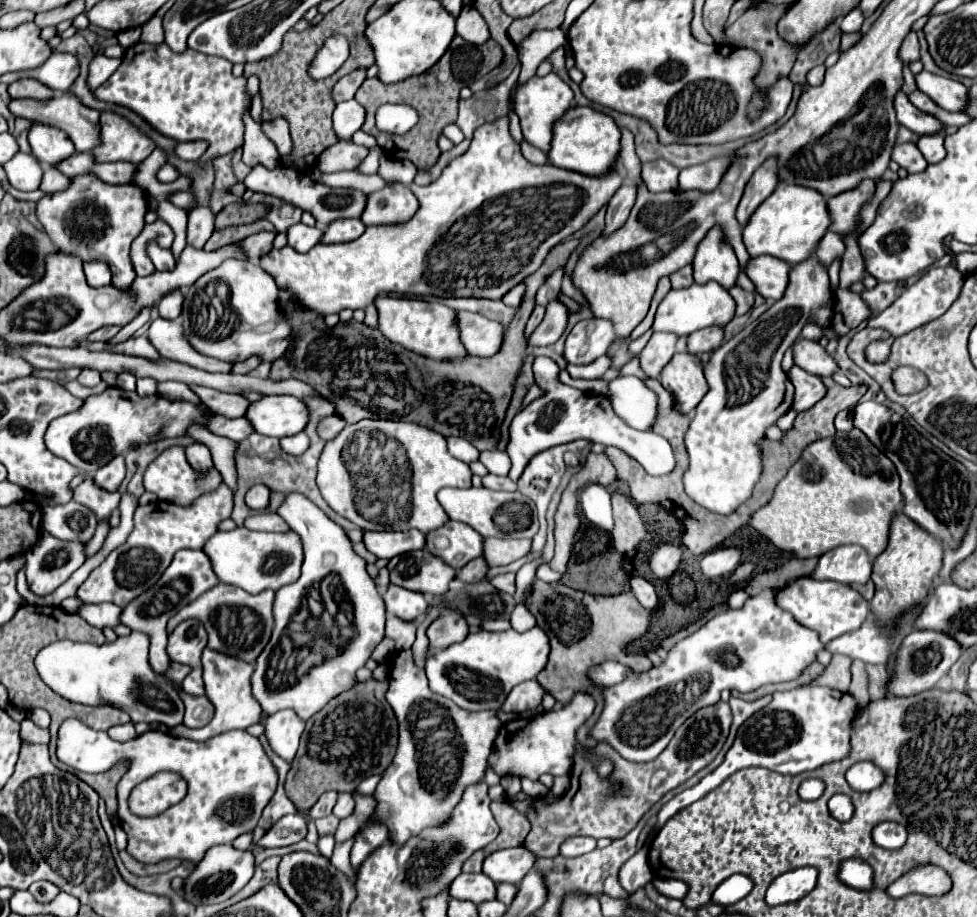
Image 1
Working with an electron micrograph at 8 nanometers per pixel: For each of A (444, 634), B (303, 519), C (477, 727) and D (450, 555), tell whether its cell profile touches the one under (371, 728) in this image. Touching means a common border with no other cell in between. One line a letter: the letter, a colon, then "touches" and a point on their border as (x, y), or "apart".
A: apart
B: touches (329, 701)
C: touches (396, 726)
D: apart

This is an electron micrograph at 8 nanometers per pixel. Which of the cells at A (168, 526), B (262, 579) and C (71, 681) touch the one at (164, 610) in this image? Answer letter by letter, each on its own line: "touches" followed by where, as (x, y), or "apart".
A: touches (161, 575)
B: touches (210, 564)
C: touches (144, 635)

